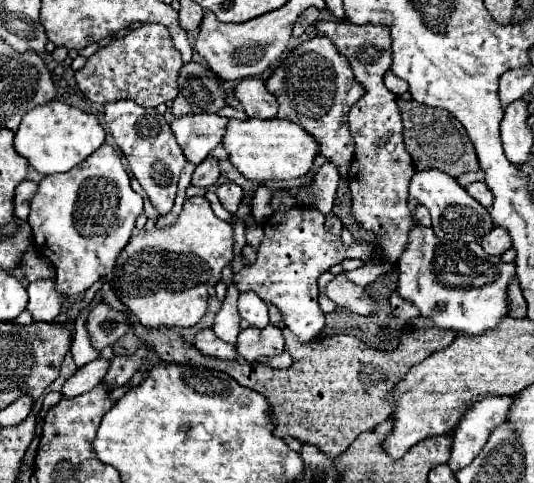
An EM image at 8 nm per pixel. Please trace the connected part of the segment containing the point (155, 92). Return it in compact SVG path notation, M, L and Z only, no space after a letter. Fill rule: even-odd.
M142 25L130 31L126 37L114 39L110 45L98 49L84 69L76 71L76 83L80 91L94 103L112 103L120 99L132 99L142 107L156 107L172 101L178 95L178 73L182 59L166 35L166 27Z

